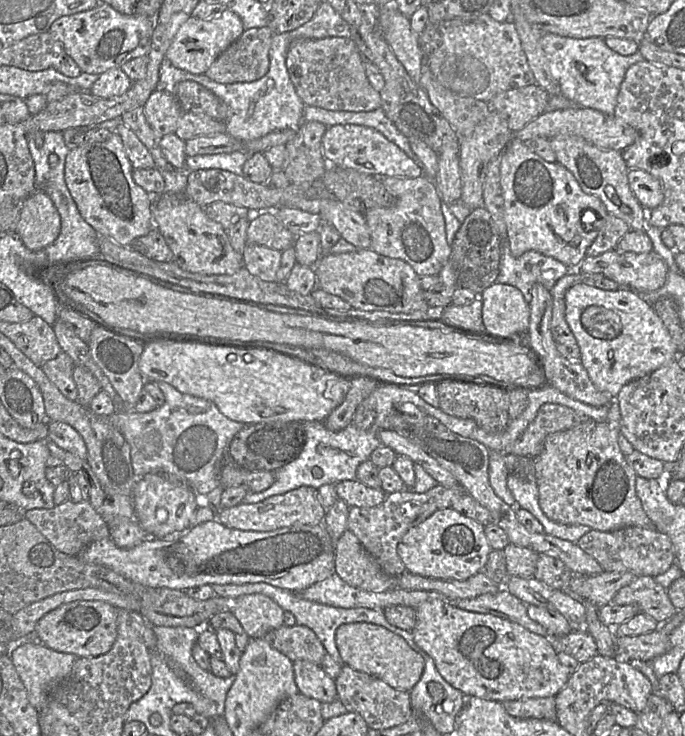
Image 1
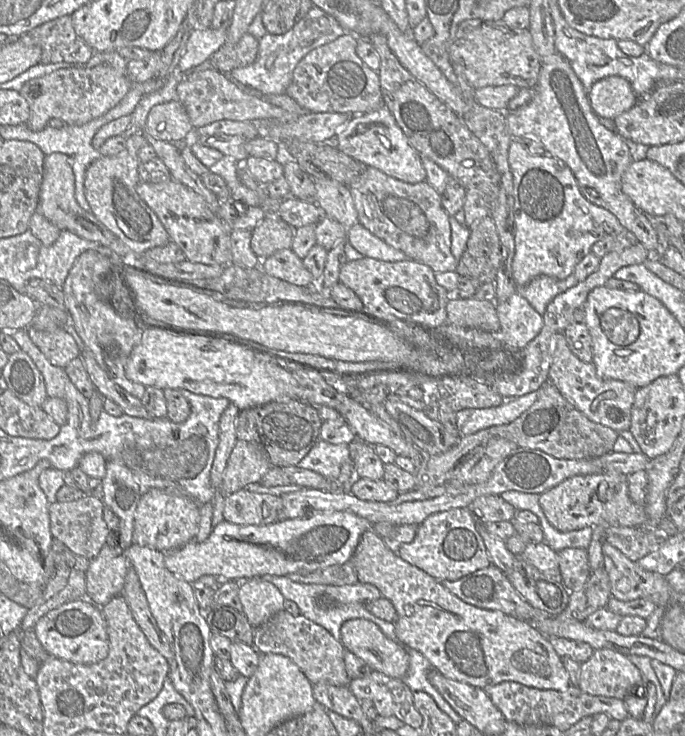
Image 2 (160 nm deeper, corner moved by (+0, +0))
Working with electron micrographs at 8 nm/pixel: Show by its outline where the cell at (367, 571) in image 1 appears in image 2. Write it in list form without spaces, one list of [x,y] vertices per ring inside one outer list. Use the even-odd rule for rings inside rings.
[[[372,529],[361,535],[349,561],[356,570],[358,582],[372,584],[380,591],[383,598],[393,604],[397,613],[394,625],[399,642],[420,652],[432,668],[445,677],[482,689],[504,681],[557,691],[566,691],[570,687],[569,674],[561,657],[554,650],[549,638],[533,624],[501,611],[478,608],[462,601],[440,581],[401,559]]]

